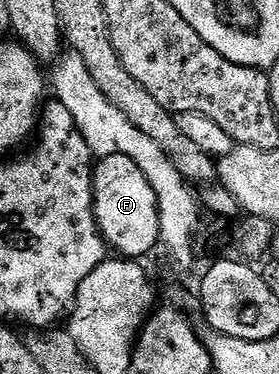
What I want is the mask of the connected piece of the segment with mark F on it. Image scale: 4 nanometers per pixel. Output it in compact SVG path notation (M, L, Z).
M113 154L101 159L93 167L94 175L94 219L98 233L111 251L117 252L123 259L142 260L160 246L160 216L155 193L148 184L148 176L136 168L128 156Z

